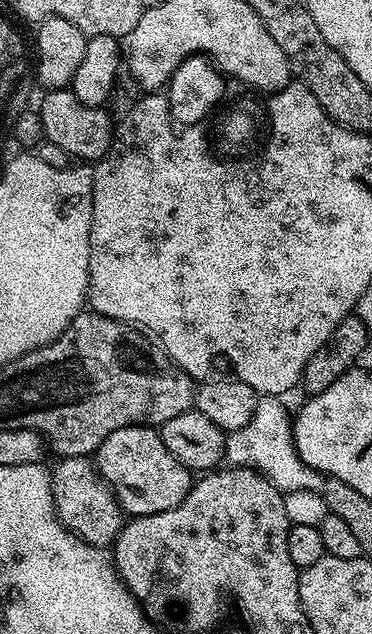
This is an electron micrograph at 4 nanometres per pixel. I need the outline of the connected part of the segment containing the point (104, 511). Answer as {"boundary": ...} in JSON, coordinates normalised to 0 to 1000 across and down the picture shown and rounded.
{"boundary":[[[228,719],[167,721],[134,746],[140,789],[161,823],[231,858],[296,863],[336,822],[304,771],[274,754],[258,733]]]}

